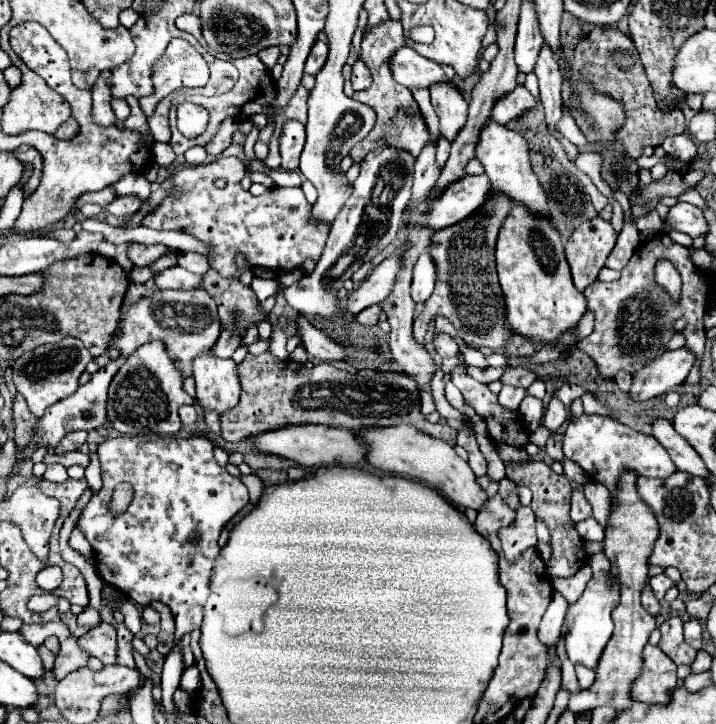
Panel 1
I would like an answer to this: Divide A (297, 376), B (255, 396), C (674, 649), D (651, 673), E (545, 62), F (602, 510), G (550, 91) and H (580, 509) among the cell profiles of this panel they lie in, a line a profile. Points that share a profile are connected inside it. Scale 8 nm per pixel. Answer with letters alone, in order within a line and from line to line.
A B
C
D
E G
F
H

